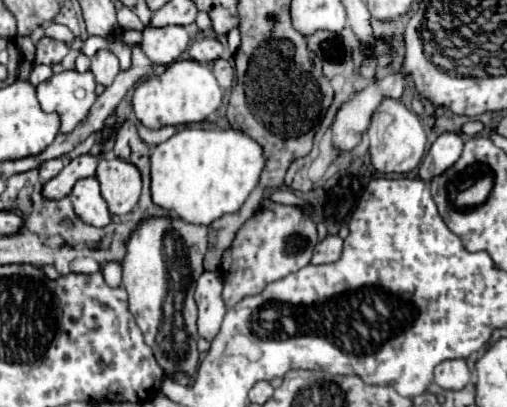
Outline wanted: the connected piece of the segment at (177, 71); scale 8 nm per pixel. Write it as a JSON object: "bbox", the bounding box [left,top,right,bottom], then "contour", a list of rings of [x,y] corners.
{"bbox":[133,59,223,129],"contour":[[[181,59],[167,65],[167,69],[151,79],[145,79],[137,85],[133,93],[133,109],[137,119],[151,129],[159,129],[163,125],[189,125],[207,119],[221,105],[223,91],[217,85],[213,71],[199,61]]]}

